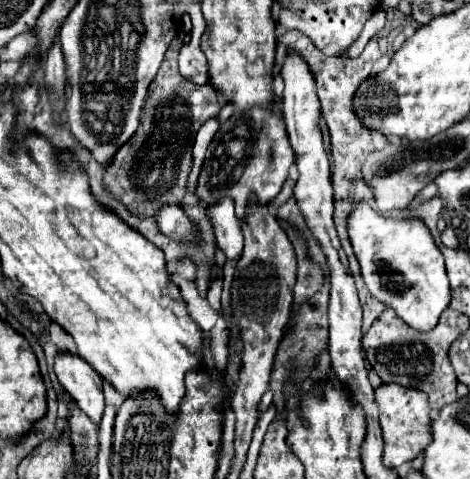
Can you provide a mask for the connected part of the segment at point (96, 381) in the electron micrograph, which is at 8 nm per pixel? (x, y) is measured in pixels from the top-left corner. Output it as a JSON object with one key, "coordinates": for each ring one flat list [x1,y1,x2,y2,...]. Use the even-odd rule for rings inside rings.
{"coordinates":[[70,352,56,356,54,372,60,384,80,406,80,410,84,410,94,426,100,426,100,420,104,416,102,376,88,362]]}

